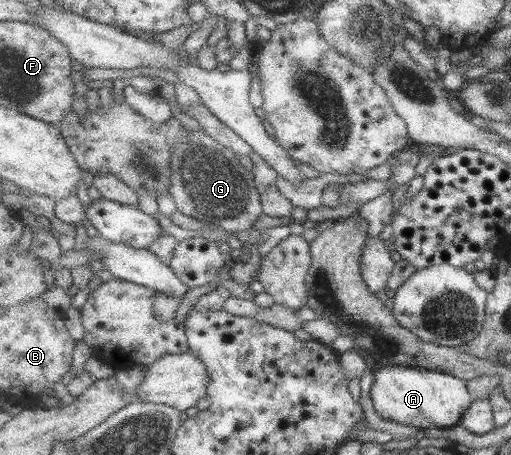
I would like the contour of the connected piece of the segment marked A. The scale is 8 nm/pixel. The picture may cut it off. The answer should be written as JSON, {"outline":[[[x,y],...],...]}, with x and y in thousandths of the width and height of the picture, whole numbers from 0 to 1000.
{"outline":[[[757,800],[748,802],[732,820],[732,837],[724,859],[724,875],[744,919],[771,925],[783,934],[818,941],[818,947],[838,941],[881,941],[902,932],[930,875],[916,853],[912,837],[873,815],[840,809]]]}

